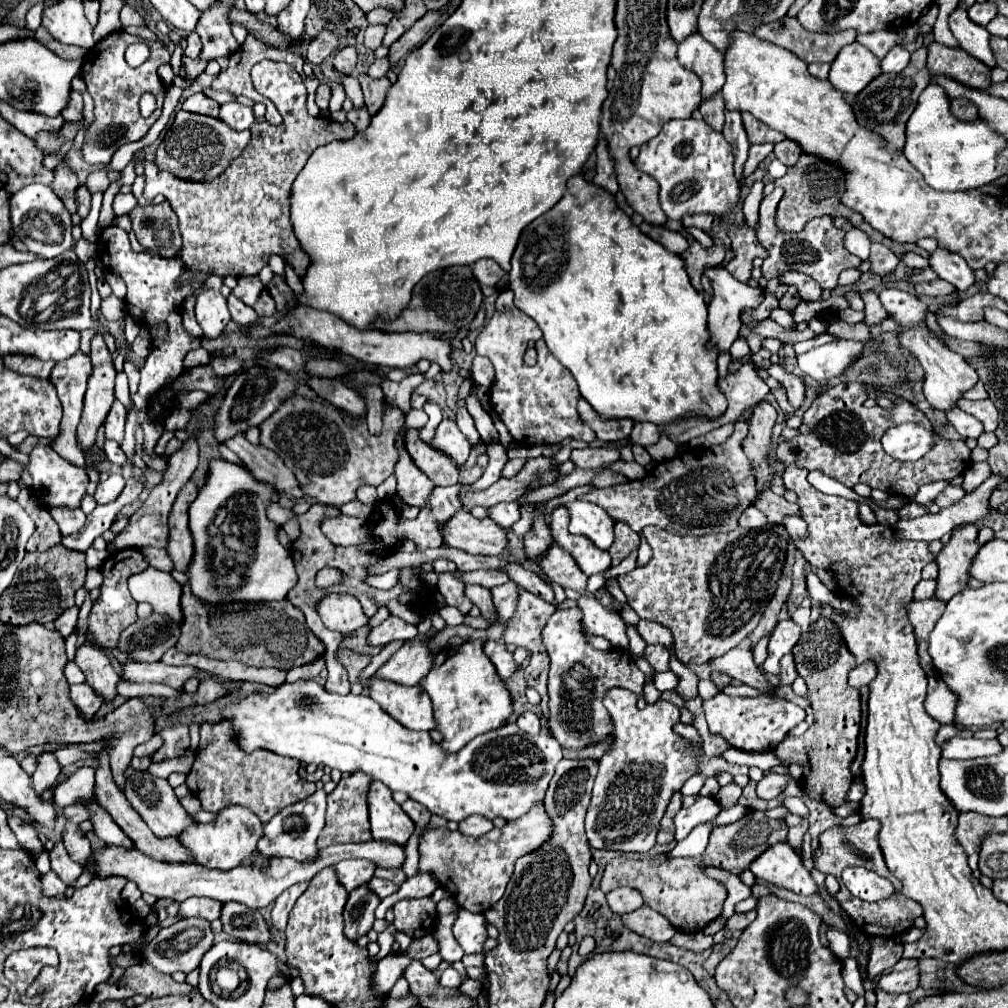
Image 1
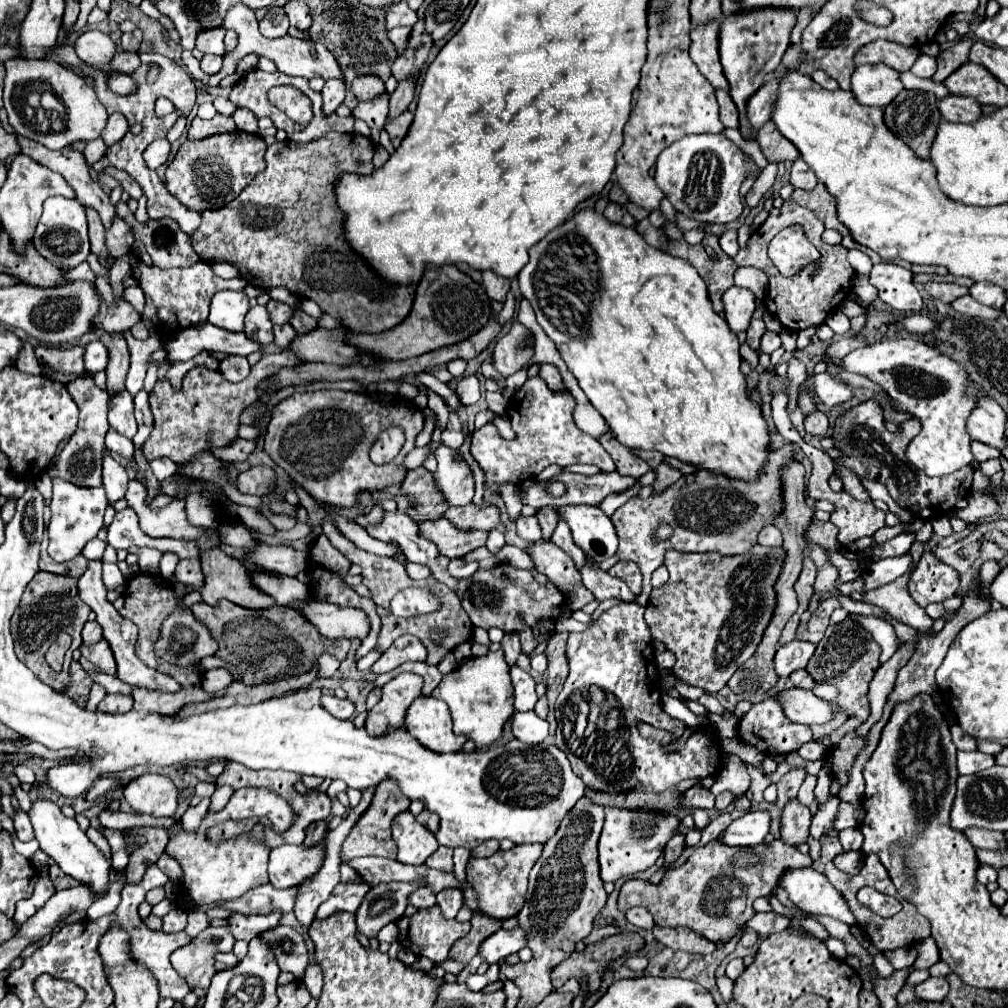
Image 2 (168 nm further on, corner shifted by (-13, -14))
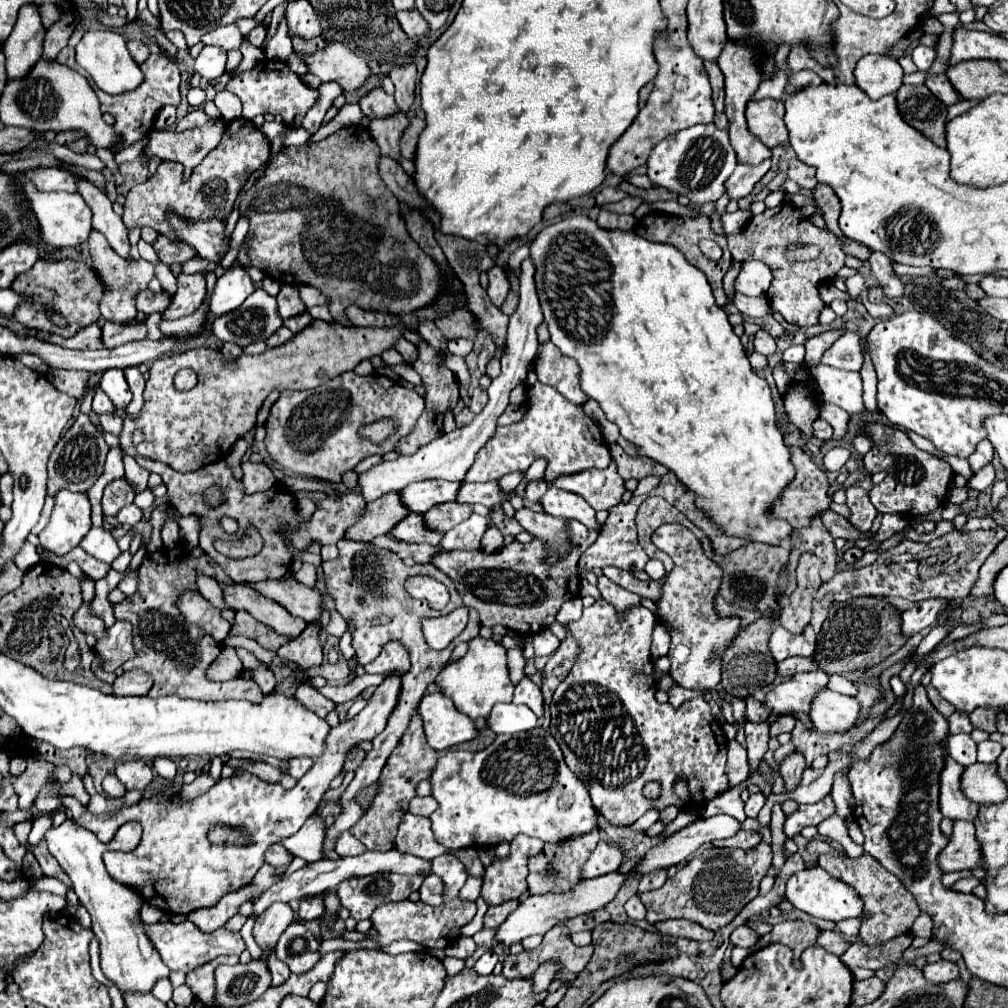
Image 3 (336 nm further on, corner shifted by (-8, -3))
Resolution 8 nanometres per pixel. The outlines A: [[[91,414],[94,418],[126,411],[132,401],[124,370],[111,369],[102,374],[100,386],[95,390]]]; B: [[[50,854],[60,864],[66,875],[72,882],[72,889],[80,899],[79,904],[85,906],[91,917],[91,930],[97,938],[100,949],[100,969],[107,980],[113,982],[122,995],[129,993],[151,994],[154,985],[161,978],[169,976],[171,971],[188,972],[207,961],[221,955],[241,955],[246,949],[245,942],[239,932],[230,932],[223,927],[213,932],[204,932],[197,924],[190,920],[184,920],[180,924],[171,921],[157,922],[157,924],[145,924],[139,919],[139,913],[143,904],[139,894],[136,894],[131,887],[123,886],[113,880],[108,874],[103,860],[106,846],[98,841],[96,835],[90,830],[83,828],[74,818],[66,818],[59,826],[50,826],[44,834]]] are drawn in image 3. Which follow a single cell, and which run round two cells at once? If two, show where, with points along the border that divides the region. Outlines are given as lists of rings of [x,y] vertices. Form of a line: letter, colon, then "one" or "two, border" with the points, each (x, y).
A: two, border (99, 387), (109, 399), (118, 411)
B: two, border (141, 922), (145, 935), (161, 961), (171, 970)

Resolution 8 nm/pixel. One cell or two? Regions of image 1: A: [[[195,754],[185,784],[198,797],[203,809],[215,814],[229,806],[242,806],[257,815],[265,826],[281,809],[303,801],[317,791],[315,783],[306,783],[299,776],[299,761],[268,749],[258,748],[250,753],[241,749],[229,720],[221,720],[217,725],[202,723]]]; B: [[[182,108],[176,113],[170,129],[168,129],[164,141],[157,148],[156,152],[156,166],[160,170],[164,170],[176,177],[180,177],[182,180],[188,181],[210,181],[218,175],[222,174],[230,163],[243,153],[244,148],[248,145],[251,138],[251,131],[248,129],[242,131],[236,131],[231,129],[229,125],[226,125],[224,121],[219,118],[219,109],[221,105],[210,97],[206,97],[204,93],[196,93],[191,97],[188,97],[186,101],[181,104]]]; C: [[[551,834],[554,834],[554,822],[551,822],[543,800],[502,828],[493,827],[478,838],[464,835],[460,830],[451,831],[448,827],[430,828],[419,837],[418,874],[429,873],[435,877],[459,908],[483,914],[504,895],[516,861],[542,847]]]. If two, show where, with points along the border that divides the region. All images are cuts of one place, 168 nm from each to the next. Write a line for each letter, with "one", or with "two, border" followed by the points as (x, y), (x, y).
A: one
B: two, border (181, 108), (200, 114), (218, 118)
C: one

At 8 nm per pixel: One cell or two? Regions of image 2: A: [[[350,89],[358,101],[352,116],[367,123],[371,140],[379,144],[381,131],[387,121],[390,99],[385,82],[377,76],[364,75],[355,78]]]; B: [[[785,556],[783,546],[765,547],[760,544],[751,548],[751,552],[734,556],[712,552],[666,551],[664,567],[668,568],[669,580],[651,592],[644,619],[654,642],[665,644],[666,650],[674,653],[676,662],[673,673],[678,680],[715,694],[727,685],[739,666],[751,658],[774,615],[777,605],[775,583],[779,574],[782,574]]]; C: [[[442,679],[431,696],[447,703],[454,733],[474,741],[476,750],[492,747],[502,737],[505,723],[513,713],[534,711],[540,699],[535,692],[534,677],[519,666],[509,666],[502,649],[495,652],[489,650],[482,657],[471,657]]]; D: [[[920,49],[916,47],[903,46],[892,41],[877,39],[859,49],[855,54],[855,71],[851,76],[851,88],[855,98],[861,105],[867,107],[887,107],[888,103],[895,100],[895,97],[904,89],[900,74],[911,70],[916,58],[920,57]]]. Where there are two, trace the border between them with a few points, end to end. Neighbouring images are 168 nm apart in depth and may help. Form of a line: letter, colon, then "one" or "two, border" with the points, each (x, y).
A: two, border (386, 92), (370, 100), (358, 102)
B: one
C: two, border (510, 666), (509, 675), (513, 688), (513, 707), (516, 711)
D: two, border (856, 66), (864, 63), (883, 63), (900, 73)

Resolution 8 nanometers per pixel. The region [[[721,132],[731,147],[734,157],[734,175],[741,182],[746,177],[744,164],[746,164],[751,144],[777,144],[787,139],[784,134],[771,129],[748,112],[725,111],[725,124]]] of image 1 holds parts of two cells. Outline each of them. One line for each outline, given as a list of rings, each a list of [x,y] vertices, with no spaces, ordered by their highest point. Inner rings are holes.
[[[725,111],[725,124],[723,127],[722,136],[729,143],[734,157],[733,170],[738,181],[743,181],[744,164],[746,164],[749,155],[751,143],[747,137],[746,130],[741,118],[741,112]]]
[[[741,112],[741,118],[744,124],[744,130],[746,130],[751,144],[777,144],[783,139],[787,139],[784,134],[771,129],[766,123],[756,119],[751,113]]]

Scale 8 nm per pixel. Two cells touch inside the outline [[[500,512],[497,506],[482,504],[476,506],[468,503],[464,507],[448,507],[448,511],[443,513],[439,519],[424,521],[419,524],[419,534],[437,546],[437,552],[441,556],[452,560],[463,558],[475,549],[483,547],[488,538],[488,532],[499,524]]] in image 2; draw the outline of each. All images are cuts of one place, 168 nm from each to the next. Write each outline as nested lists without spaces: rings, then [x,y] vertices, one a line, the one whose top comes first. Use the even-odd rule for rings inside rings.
[[[468,503],[464,507],[448,507],[448,511],[443,513],[443,518],[448,519],[454,527],[461,531],[480,530],[490,532],[499,524],[500,512],[497,506],[482,504],[476,506]]]
[[[443,516],[419,524],[418,535],[433,542],[437,546],[437,552],[448,560],[463,558],[464,555],[483,547],[488,538],[488,532],[480,530],[461,531]]]

